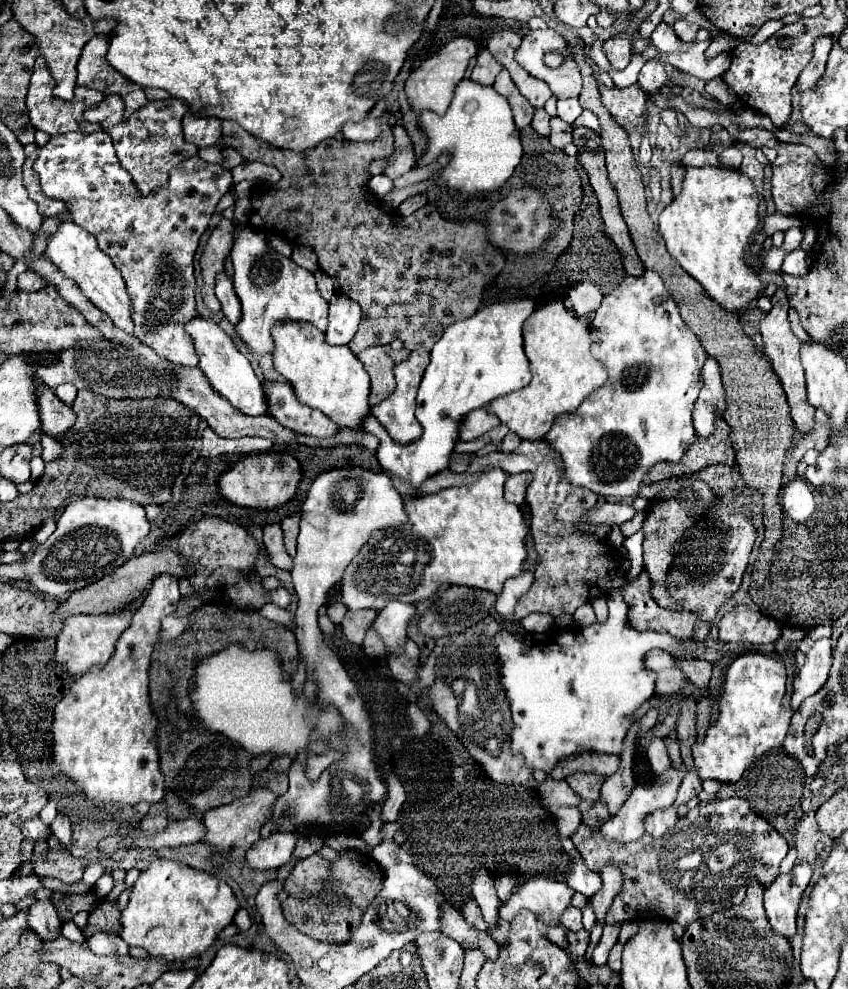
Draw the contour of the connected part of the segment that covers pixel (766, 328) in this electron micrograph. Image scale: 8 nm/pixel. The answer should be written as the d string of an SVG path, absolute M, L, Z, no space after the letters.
M777 288L777 292L771 298L771 302L773 302L771 312L759 324L761 326L761 334L763 334L763 350L767 352L767 358L773 364L773 370L775 370L775 374L779 376L779 380L781 380L781 384L785 388L785 394L787 394L787 402L791 406L791 416L793 416L795 428L799 432L807 432L815 424L815 408L809 406L809 402L805 398L807 396L805 394L805 372L803 372L803 366L801 366L801 360L799 360L801 340L795 338L795 334L791 332L791 326L789 326L789 318L787 318L789 300L787 300L785 290L783 288Z

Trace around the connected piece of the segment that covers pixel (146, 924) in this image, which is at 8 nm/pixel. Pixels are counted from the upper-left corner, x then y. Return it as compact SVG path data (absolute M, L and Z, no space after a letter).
M157 858L151 862L151 866L147 870L141 872L135 888L131 890L129 906L121 912L121 918L119 918L119 922L121 922L119 936L129 946L139 946L139 948L147 950L149 956L165 958L167 962L189 960L189 958L203 954L215 942L217 934L227 924L233 922L237 908L239 908L239 904L233 896L233 890L225 882L217 880L215 876L211 876L203 870L195 870L191 866L185 866L181 862Z

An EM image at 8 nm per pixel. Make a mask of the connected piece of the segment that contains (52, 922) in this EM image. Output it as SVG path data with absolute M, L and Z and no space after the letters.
M37 900L37 904L33 904L29 908L27 922L29 922L29 928L33 932L37 932L37 936L43 942L61 936L61 920L59 920L57 910L55 910L55 906L51 902Z

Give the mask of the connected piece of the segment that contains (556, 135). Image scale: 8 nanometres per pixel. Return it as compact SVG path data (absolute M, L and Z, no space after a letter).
M557 116L551 118L551 134L549 134L549 140L555 148L565 148L569 142L571 142L571 124L559 120Z

